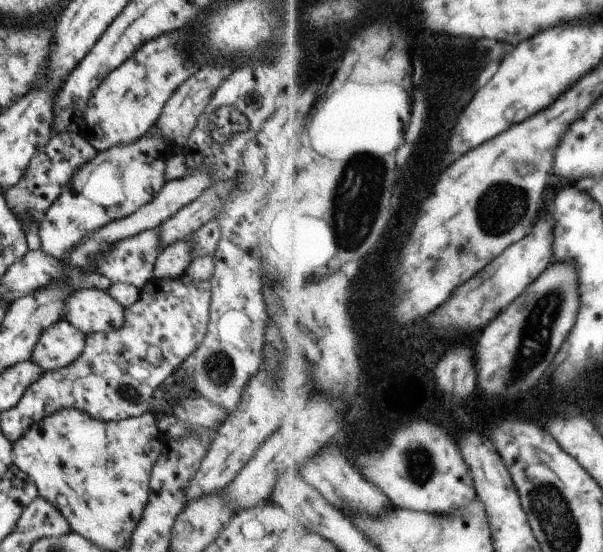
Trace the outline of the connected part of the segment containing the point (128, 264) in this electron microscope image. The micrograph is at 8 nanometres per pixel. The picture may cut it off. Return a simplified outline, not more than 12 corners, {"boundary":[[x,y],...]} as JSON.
{"boundary":[[160,230],[116,242],[96,259],[96,272],[136,286],[151,278]]}

